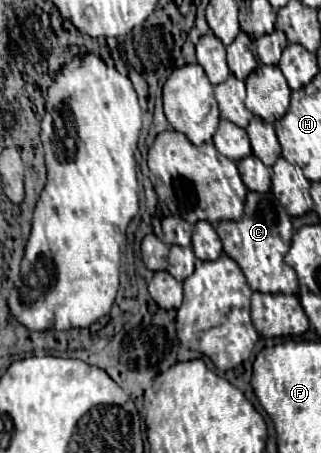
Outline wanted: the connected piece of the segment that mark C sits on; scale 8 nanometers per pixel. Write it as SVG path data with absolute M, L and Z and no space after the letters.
M247 193L245 213L239 221L221 221L217 225L217 235L223 243L223 251L237 261L249 287L259 293L299 293L297 273L285 263L285 255L291 245L293 225L291 217L283 205L273 197L273 193Z

